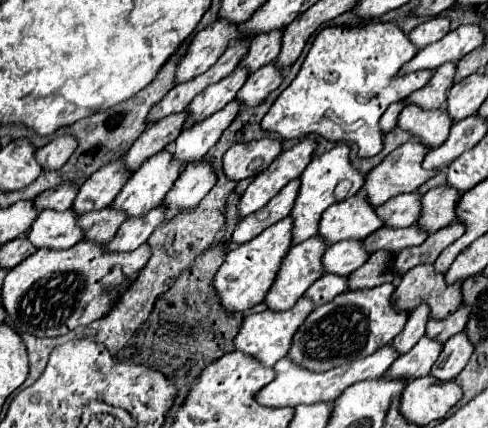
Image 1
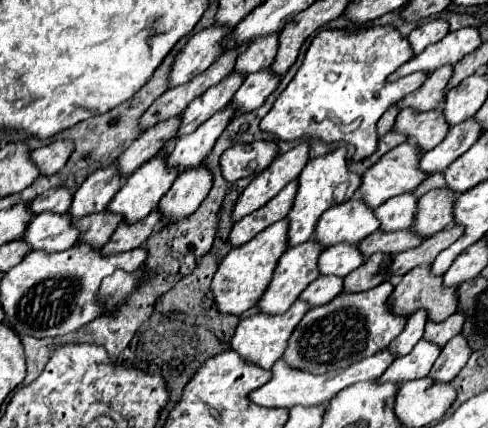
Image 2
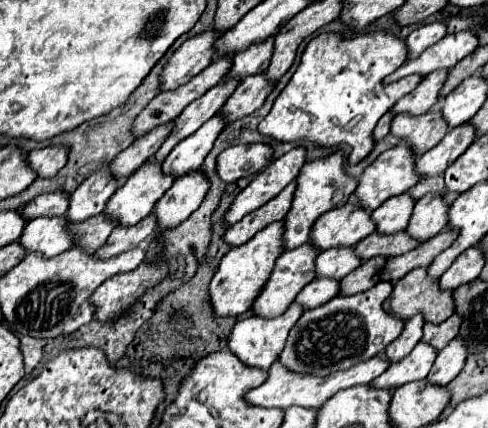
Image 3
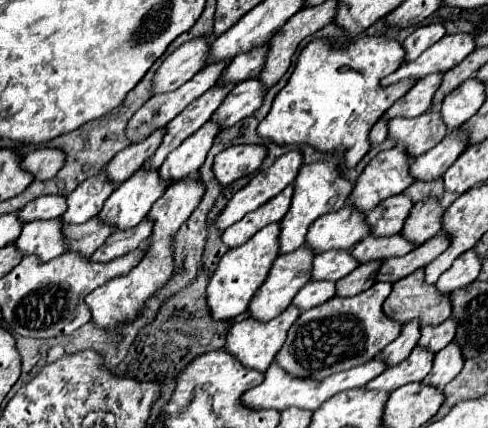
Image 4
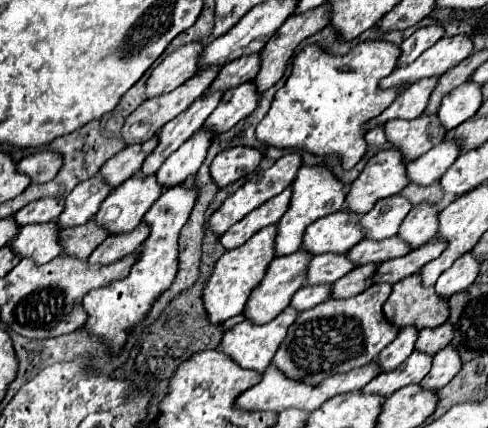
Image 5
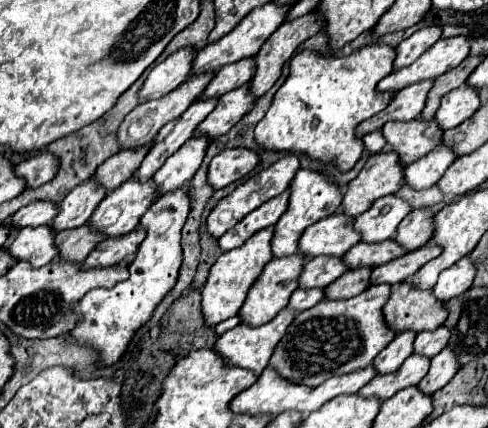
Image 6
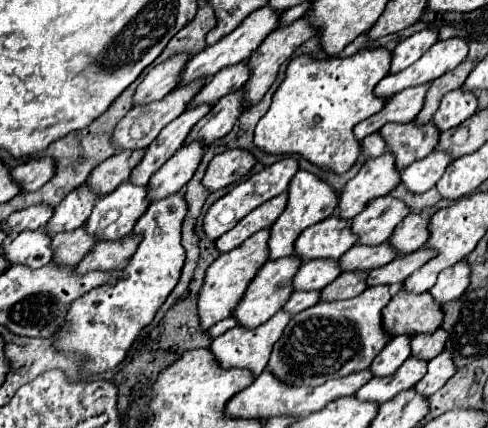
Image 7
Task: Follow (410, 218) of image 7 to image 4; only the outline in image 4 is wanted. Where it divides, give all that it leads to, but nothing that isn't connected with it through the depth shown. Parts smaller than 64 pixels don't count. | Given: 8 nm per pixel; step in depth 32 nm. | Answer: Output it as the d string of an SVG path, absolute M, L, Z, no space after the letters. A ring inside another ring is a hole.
M424 198L414 204L402 234L414 244L424 244L442 230L442 216L444 216L444 208L440 206L440 200Z

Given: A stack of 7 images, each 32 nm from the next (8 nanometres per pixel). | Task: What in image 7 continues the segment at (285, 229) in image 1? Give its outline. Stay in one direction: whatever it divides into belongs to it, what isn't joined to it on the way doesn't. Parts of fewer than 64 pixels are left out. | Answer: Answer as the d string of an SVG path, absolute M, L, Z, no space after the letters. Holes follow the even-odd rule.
M260 230L254 236L250 236L246 242L242 242L238 248L230 250L228 254L220 254L210 268L206 270L206 280L204 286L200 290L200 298L198 298L198 312L200 312L200 324L204 324L204 328L214 326L216 322L230 318L236 310L236 306L240 304L240 300L244 298L244 292L248 288L248 284L254 280L254 276L258 274L258 270L268 262L270 258L270 250L268 250L268 238L270 238L270 230Z

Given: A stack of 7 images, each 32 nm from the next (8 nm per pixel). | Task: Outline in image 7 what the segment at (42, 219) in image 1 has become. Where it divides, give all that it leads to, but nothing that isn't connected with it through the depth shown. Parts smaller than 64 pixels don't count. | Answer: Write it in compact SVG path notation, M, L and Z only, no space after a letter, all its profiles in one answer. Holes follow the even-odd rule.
M42 226L38 230L20 232L16 238L2 246L2 252L12 264L28 264L30 268L42 268L52 260L54 254L50 242L52 238Z

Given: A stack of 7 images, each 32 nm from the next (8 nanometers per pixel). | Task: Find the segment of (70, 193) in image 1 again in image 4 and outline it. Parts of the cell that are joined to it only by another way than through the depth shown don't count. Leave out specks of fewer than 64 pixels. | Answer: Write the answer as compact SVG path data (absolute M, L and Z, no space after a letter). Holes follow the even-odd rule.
M40 196L36 200L32 200L30 204L26 204L18 216L22 218L22 222L32 222L32 220L50 220L50 218L60 218L64 214L66 208L66 196Z

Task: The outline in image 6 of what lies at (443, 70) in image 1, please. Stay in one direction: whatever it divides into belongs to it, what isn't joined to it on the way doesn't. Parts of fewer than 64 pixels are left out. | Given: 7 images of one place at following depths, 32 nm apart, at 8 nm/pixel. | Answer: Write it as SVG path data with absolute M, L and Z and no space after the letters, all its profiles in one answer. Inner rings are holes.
M422 80L418 84L406 86L400 92L396 92L396 96L388 104L388 108L384 108L380 114L376 114L376 116L372 116L372 118L368 118L366 122L360 124L358 134L364 136L364 134L368 134L376 128L382 128L390 120L418 118L420 112L424 110L424 106L426 106L426 96L428 96L432 84L434 84L434 80ZM402 116L406 116L406 118L402 118Z

